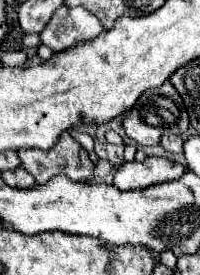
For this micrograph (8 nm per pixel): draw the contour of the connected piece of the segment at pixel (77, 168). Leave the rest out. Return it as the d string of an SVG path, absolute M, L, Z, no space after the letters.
M63 133L55 147L49 151L23 151L19 149L21 167L29 171L39 185L55 175L67 175L73 181L89 181L95 171L95 163L89 159L87 151Z

